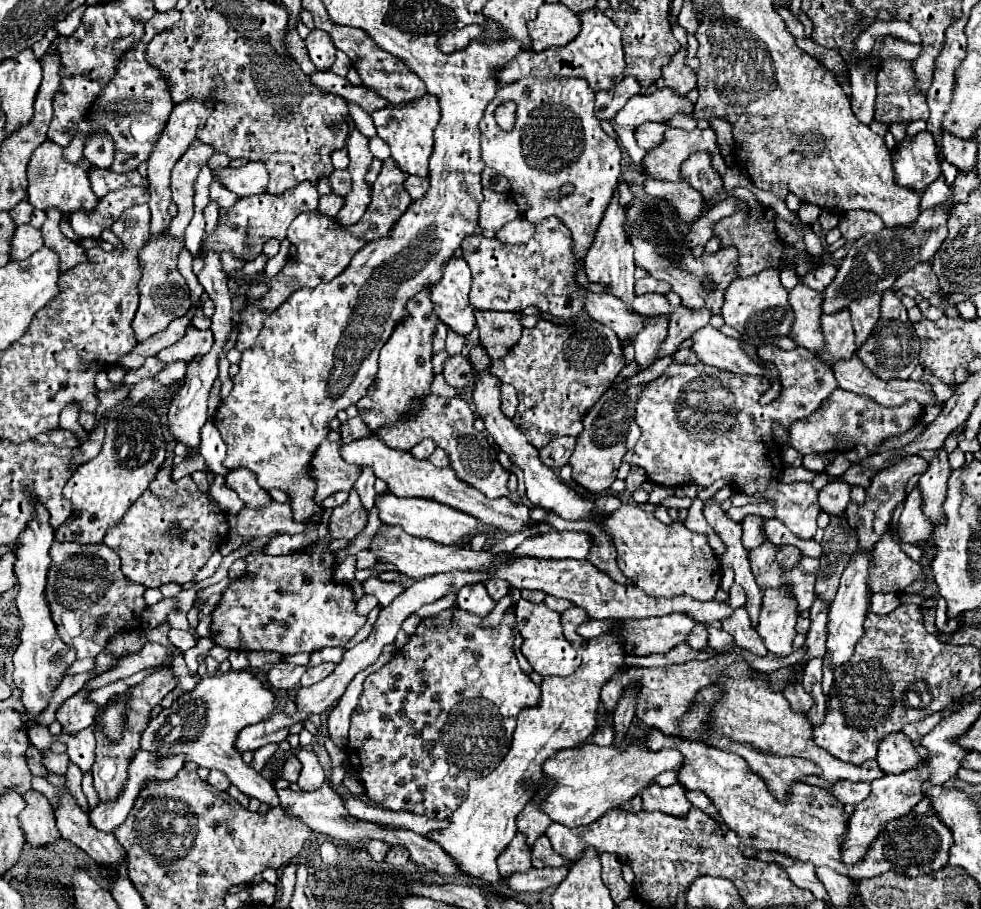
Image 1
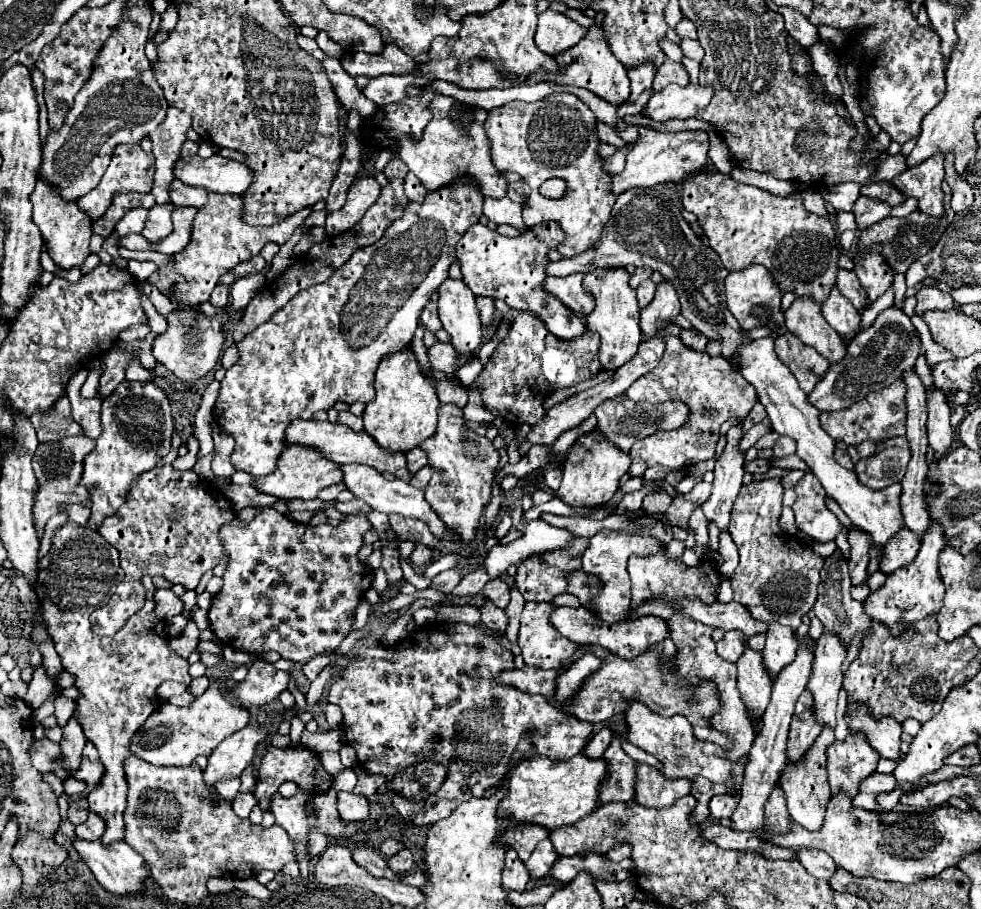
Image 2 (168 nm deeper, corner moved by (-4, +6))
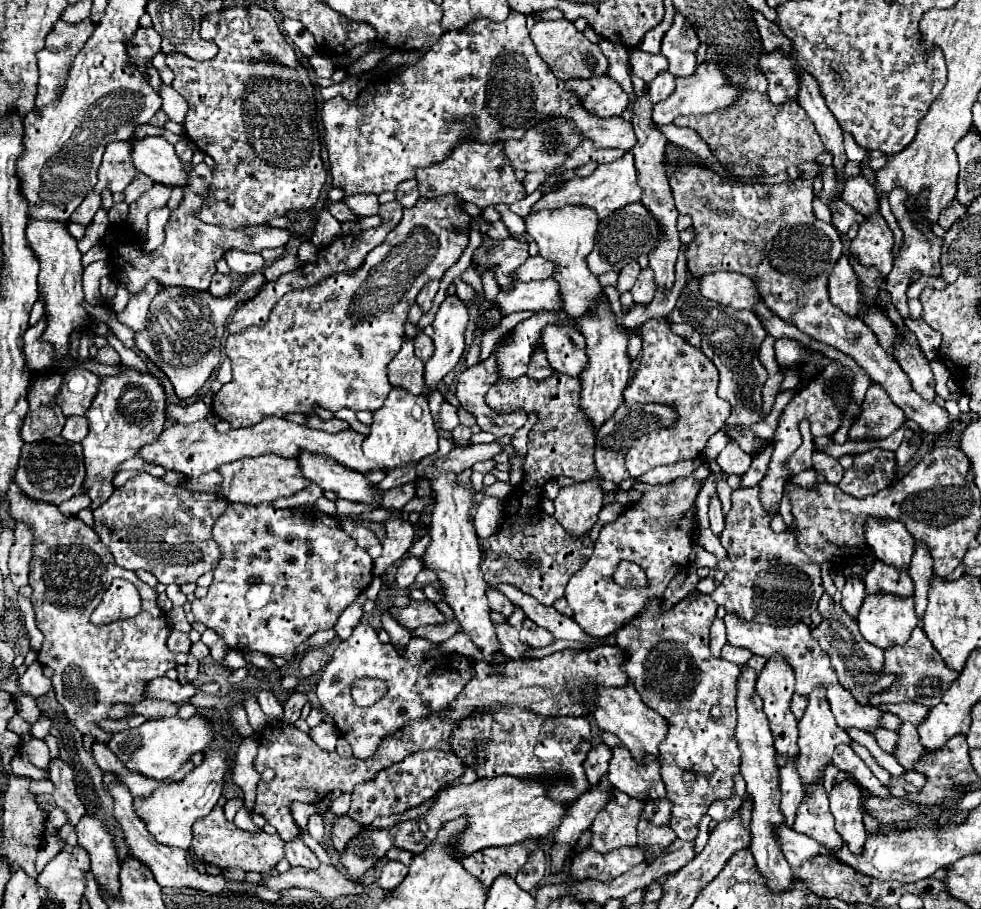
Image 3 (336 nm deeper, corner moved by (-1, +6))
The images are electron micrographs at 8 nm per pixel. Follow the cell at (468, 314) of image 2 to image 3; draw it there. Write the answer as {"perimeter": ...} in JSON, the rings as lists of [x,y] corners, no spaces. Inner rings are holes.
{"perimeter":[[[452,295],[440,305],[434,327],[434,355],[424,363],[424,391],[428,397],[430,391],[438,389],[442,379],[456,367],[464,353],[464,331],[468,325],[468,309],[464,303]]]}

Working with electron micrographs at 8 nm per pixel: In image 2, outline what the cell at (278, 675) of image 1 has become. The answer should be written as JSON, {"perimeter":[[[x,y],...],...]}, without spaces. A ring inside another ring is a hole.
{"perimeter":[[[255,659],[249,667],[249,673],[245,681],[233,687],[233,695],[239,699],[241,705],[259,707],[275,697],[279,697],[281,691],[285,691],[289,685],[289,673],[275,669],[271,663],[263,659]]]}

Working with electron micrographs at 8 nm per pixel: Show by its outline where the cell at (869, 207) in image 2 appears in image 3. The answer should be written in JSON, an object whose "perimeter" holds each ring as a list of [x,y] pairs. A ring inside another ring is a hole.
{"perimeter":[[[864,175],[846,179],[842,201],[848,203],[854,211],[858,211],[862,215],[878,211],[878,195],[876,195],[874,187],[866,181]]]}

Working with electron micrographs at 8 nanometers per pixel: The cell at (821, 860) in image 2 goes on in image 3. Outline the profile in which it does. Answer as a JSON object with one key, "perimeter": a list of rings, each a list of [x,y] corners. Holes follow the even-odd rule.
{"perimeter":[[[776,825],[776,837],[780,837],[782,853],[786,861],[792,865],[792,869],[798,869],[804,861],[820,855],[820,845],[814,839],[800,835],[790,827]]]}

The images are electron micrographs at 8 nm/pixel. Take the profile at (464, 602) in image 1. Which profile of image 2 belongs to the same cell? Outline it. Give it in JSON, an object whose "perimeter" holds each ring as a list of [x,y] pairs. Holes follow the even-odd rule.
{"perimeter":[[[483,601],[483,605],[479,607],[481,611],[481,619],[483,619],[483,625],[489,625],[491,629],[499,629],[499,631],[505,631],[505,625],[507,625],[507,615],[503,609],[497,609],[495,605],[491,605],[491,601]]]}

